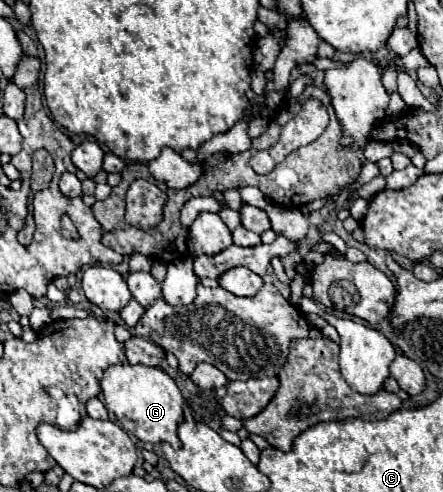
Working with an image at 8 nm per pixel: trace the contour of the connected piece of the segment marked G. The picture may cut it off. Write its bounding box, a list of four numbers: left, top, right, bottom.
[100,364,184,450]

